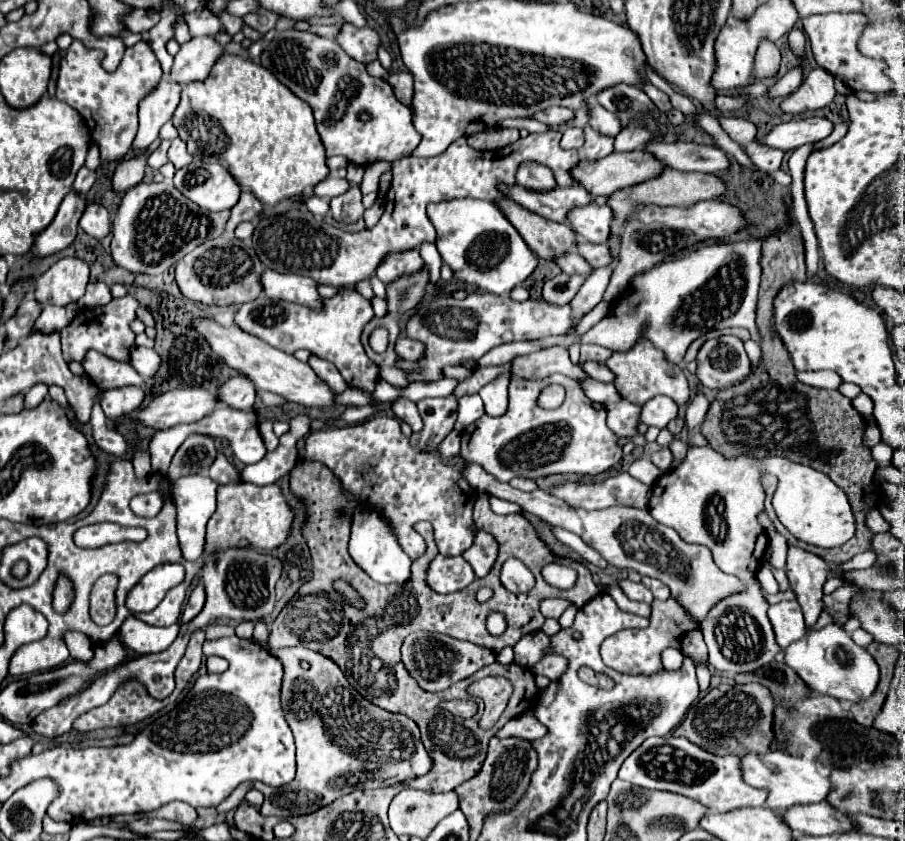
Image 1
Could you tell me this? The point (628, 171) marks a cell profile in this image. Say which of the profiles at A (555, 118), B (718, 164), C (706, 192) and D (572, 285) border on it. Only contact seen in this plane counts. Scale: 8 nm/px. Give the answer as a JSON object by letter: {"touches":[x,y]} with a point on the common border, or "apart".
{"A":"apart","B":{"touches":[655,157]},"C":{"touches":[638,183]},"D":"apart"}

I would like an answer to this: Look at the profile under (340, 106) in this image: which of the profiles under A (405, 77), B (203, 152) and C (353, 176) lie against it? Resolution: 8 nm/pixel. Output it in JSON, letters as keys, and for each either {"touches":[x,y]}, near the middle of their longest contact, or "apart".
{"A":{"touches":[397,96]},"B":{"touches":[300,99]},"C":{"touches":[356,163]}}

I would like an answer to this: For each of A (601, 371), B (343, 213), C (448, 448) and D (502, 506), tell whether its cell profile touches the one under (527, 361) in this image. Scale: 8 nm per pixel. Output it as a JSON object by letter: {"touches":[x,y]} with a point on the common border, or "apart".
{"A":{"touches":[584,370]},"B":"apart","C":"apart","D":"apart"}

